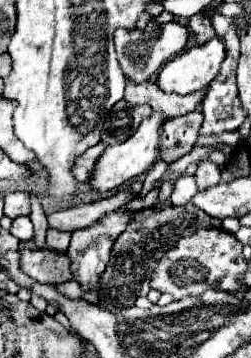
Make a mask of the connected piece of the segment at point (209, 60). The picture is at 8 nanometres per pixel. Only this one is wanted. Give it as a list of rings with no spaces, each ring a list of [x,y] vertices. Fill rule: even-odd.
[[[215,36],[207,44],[195,46],[169,60],[157,76],[157,86],[165,92],[177,92],[181,96],[197,92],[209,86],[223,60],[225,44]]]

